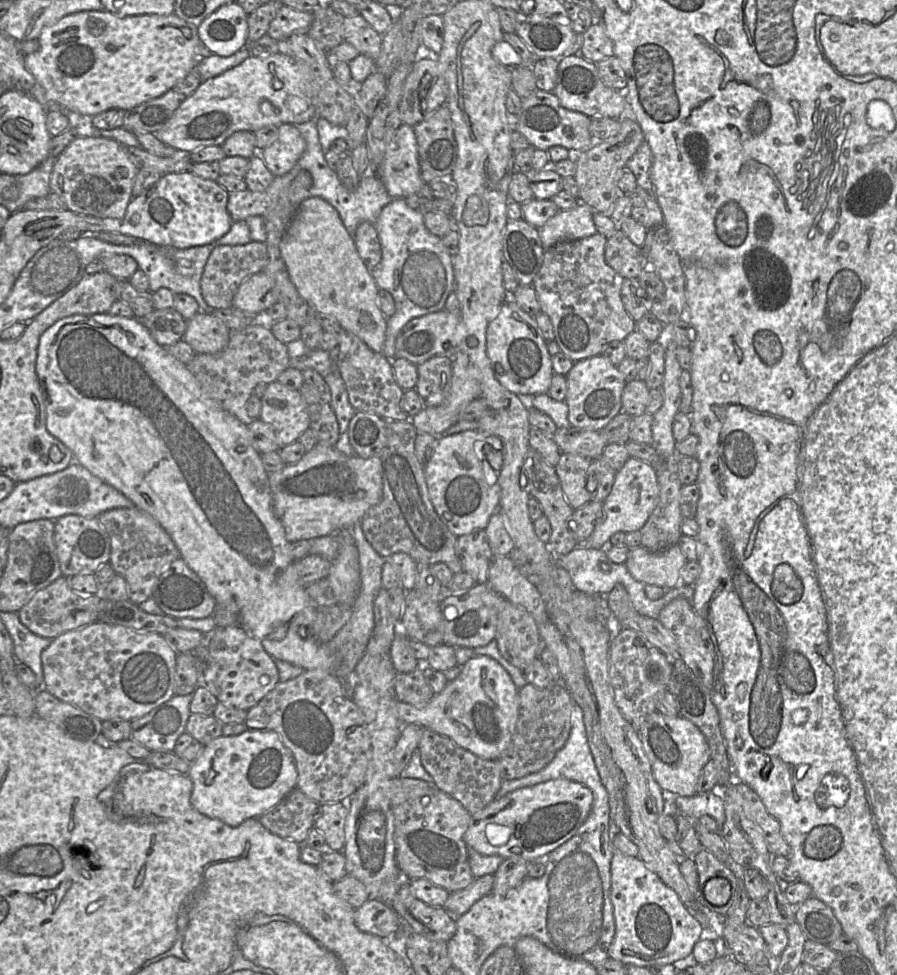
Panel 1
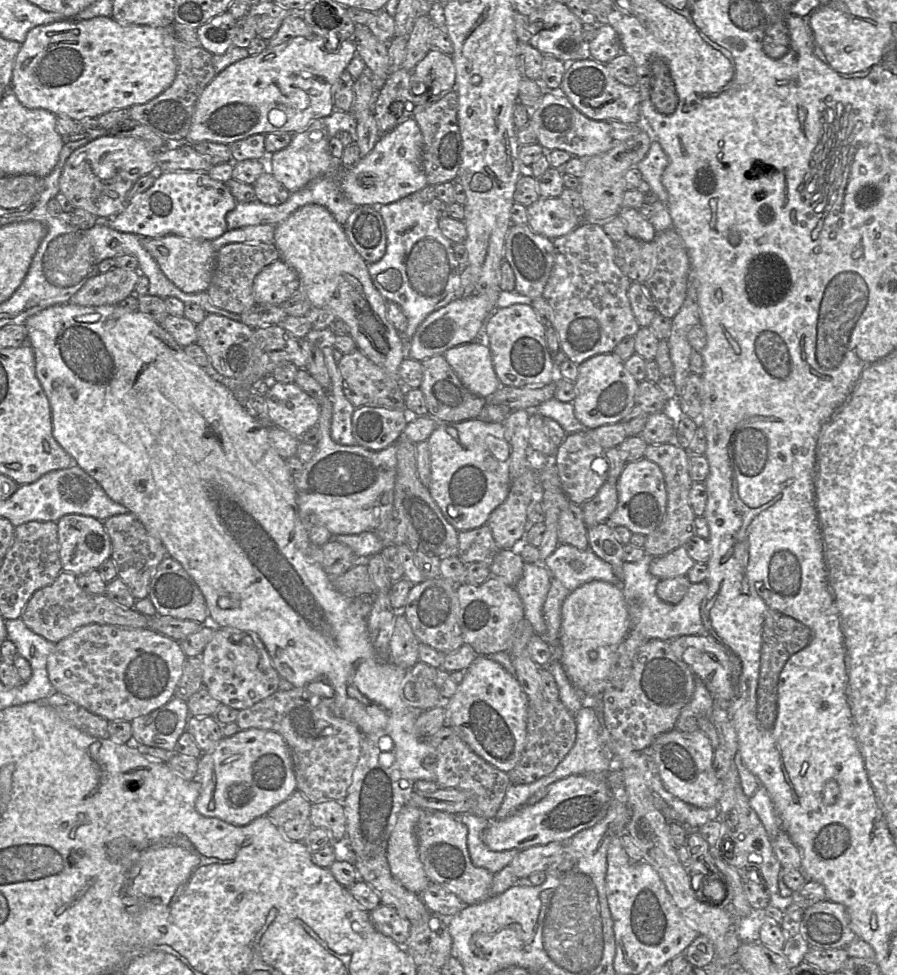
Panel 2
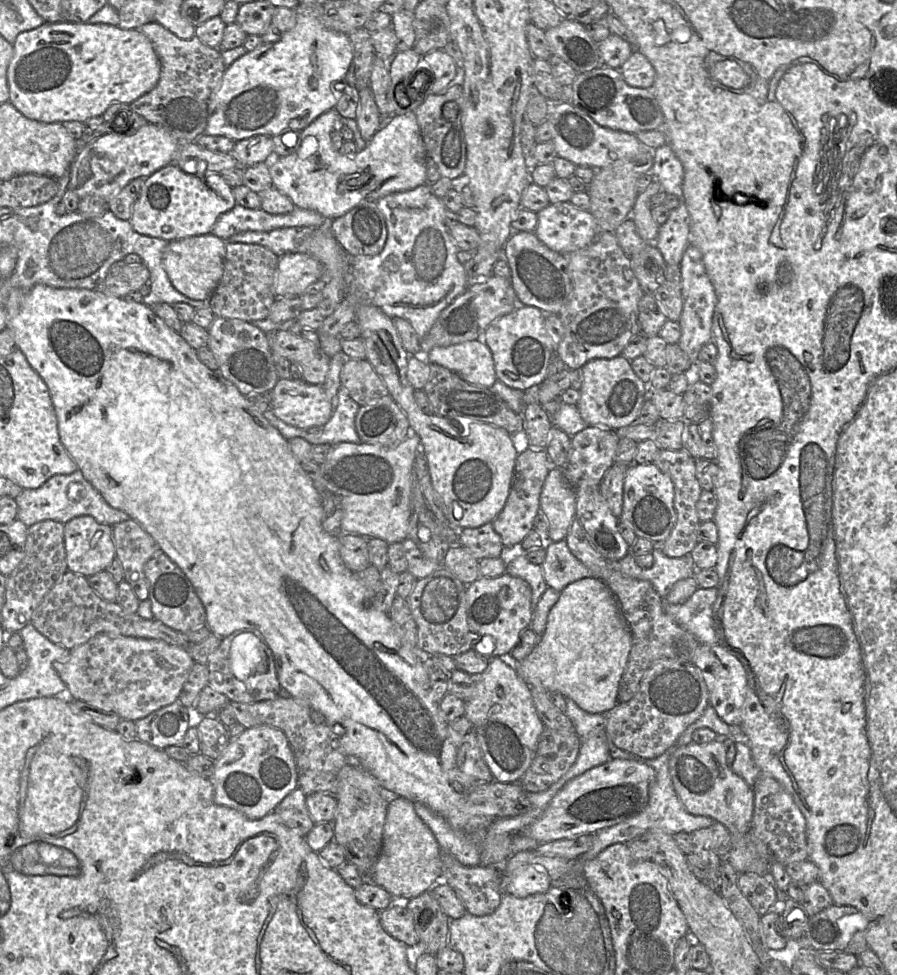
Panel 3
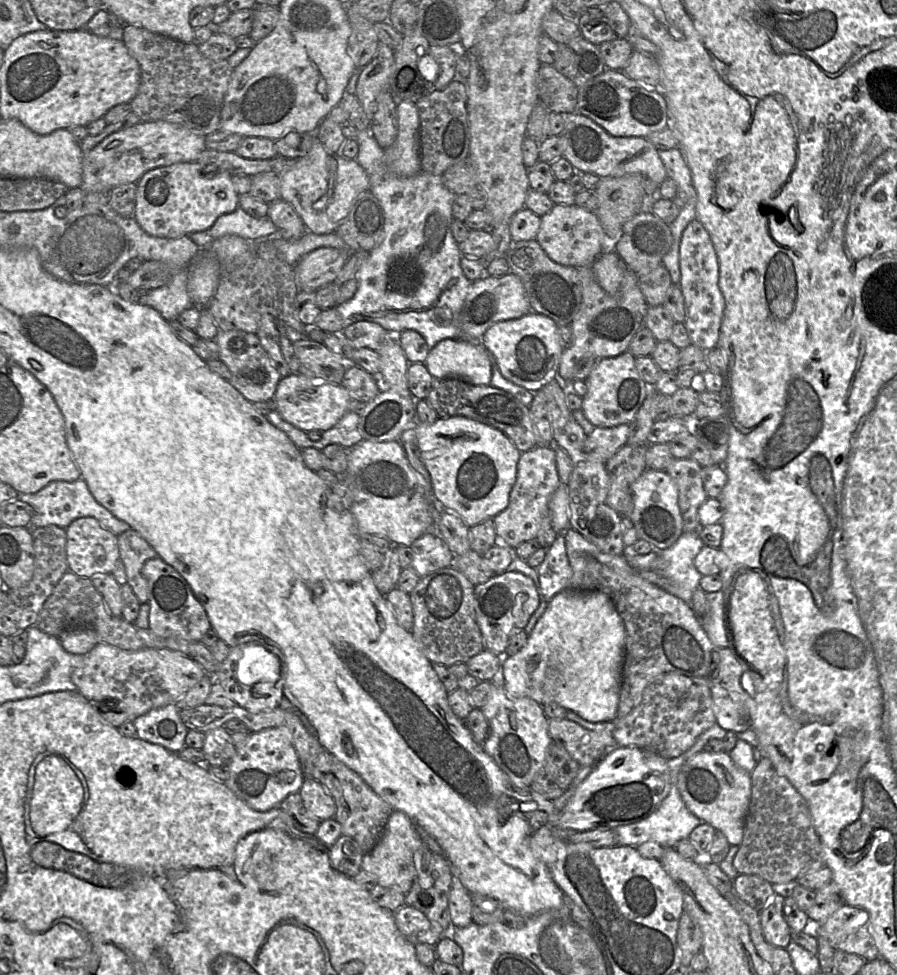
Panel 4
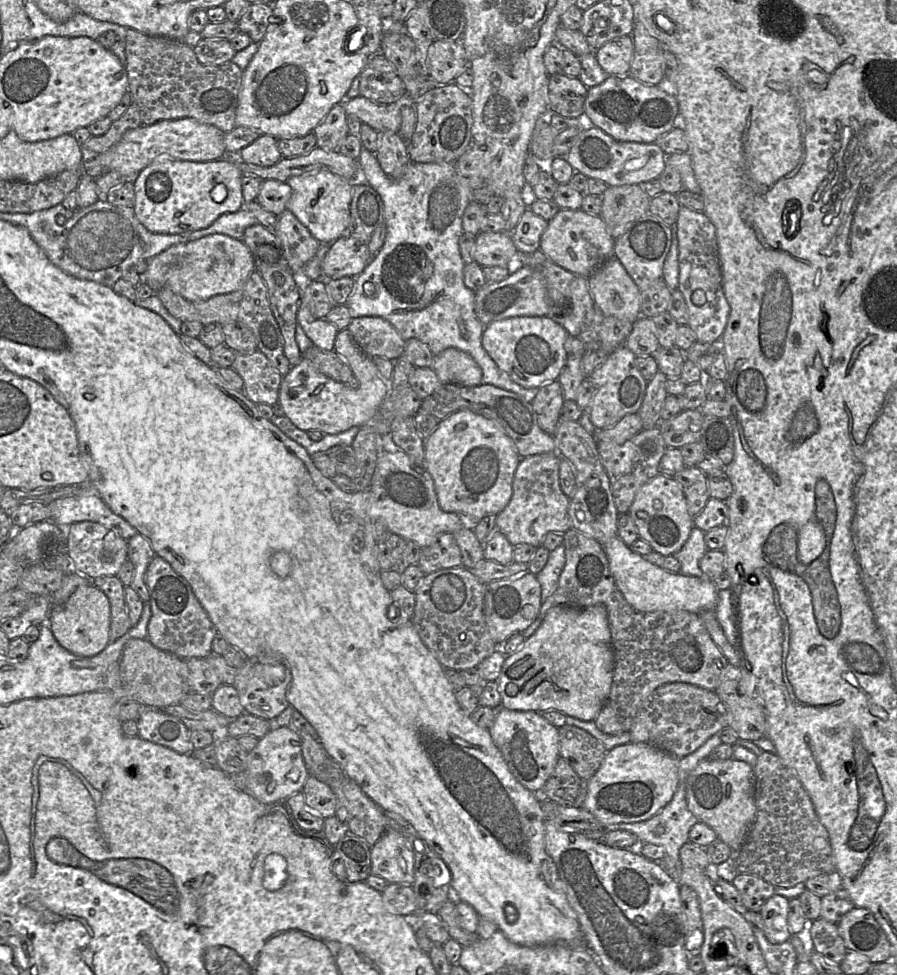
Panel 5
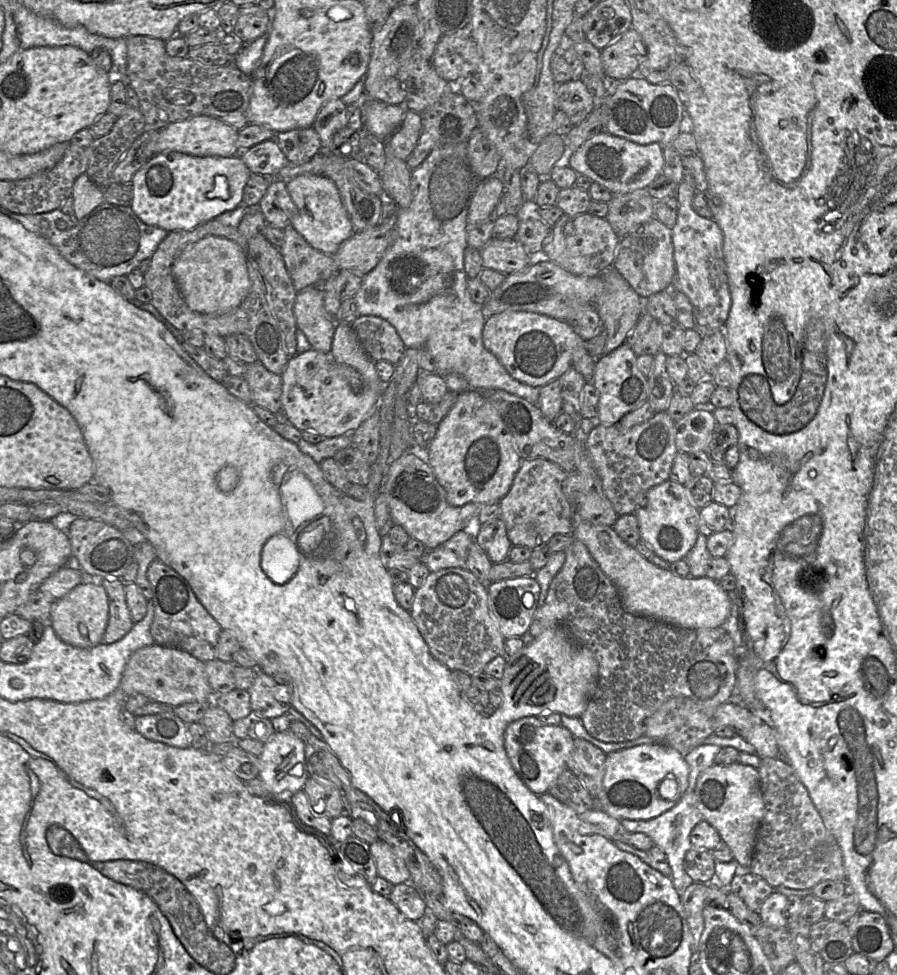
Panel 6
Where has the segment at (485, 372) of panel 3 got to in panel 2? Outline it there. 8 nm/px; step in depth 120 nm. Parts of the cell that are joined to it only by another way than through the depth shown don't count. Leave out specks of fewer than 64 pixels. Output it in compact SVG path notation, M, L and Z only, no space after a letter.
M478 341L453 347L443 357L473 394L486 398L501 387L489 347Z

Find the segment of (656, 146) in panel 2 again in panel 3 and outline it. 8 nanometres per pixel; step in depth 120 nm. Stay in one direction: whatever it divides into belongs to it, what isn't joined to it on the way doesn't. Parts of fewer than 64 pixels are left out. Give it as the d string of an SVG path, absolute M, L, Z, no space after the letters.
M669 144L656 148L651 173L662 189L683 199L684 168Z

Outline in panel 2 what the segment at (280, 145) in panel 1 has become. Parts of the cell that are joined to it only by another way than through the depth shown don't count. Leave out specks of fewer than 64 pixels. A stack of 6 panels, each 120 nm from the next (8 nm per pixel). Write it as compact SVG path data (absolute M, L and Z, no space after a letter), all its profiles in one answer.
M322 119L313 120L303 131L294 133L290 144L265 159L268 170L290 192L303 188L310 181L335 172L336 160L329 152L329 135Z

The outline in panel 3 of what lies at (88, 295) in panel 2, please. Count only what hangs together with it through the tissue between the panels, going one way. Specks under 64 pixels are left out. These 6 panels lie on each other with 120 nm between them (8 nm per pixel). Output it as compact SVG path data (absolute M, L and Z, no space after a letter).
M142 262L136 265L125 265L115 276L108 276L95 290L101 293L122 298L126 294L139 291L149 282L150 272Z

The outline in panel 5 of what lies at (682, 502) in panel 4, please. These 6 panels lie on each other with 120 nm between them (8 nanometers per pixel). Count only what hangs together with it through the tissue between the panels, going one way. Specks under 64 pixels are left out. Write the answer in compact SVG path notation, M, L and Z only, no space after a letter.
M685 467L673 478L681 485L689 513L695 517L710 498L708 477L699 467Z

